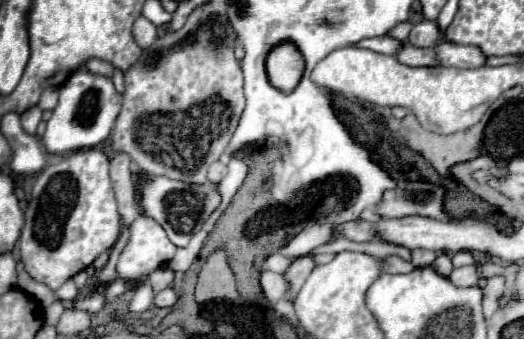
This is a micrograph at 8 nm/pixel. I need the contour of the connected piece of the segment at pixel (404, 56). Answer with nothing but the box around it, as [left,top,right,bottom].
[396,44,440,66]

